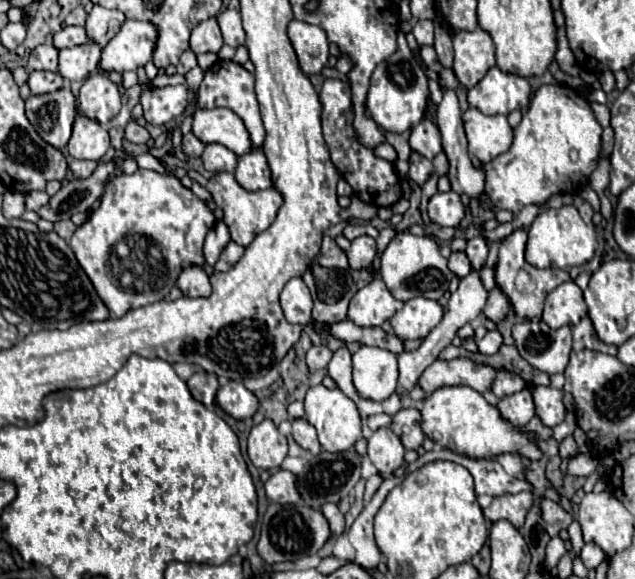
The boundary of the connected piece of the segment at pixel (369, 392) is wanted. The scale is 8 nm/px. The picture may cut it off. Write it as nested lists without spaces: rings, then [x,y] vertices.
[[[360,347],[352,355],[352,375],[354,375],[354,387],[358,389],[362,397],[378,401],[378,403],[386,401],[394,393],[394,379],[398,375],[396,355],[380,347]]]

